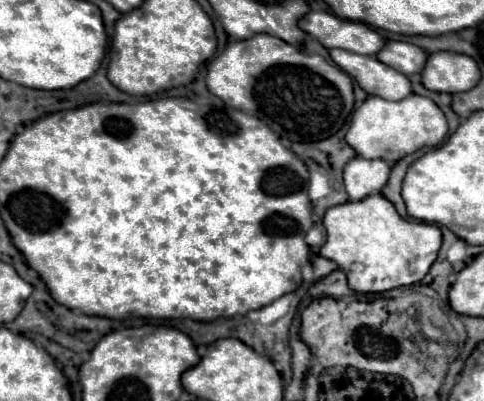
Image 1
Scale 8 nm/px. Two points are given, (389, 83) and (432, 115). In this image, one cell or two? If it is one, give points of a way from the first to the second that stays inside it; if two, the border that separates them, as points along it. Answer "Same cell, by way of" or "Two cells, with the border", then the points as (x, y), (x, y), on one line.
Two cells, with the border (368, 96), (379, 96), (389, 101), (400, 101), (405, 97), (409, 97), (414, 92)

